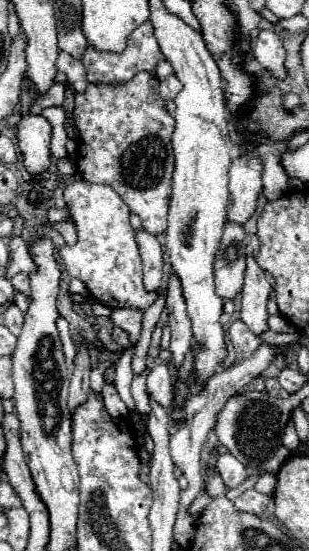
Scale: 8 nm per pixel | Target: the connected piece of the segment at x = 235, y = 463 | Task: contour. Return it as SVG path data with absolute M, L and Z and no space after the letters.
M230 453L218 457L216 469L220 471L224 485L230 487L230 489L232 489L232 487L238 487L238 485L248 477L248 475L246 475L246 467L244 467L236 457L232 457Z

